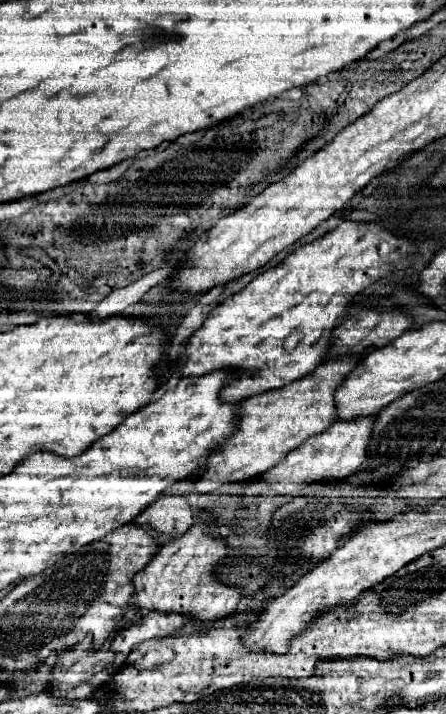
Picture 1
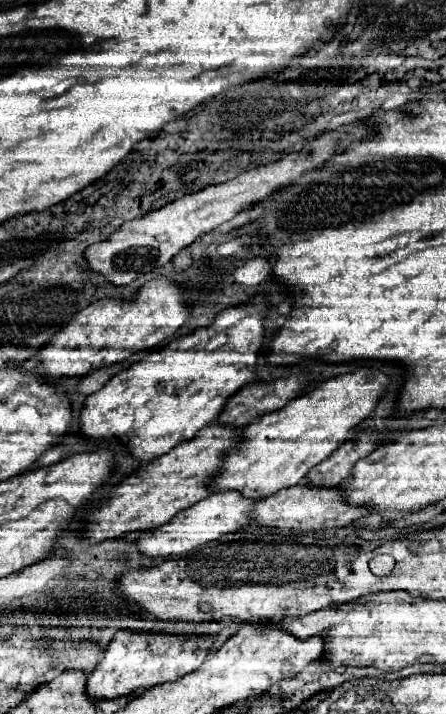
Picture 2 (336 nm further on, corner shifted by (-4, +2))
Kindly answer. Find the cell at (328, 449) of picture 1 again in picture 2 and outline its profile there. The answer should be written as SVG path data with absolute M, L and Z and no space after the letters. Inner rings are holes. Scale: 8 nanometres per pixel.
M213 493L201 501L197 501L193 507L179 511L169 523L145 531L141 533L135 543L139 553L147 555L147 557L171 557L171 555L181 555L191 551L193 547L205 545L209 541L217 541L221 535L225 533L233 533L241 527L247 527L251 523L251 519L247 517L247 513L251 511L251 505L255 501L239 501L239 497L235 497L235 493Z

